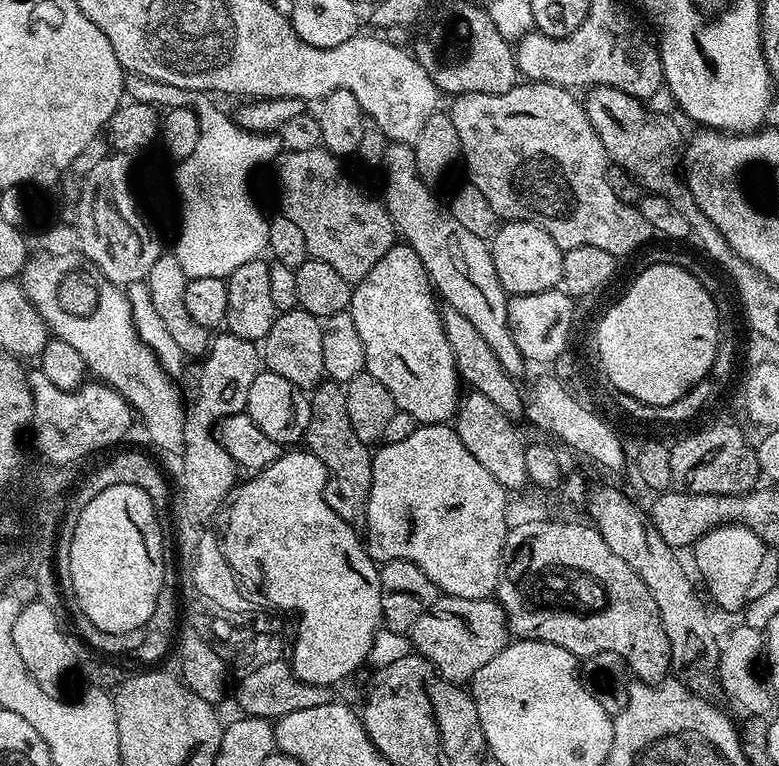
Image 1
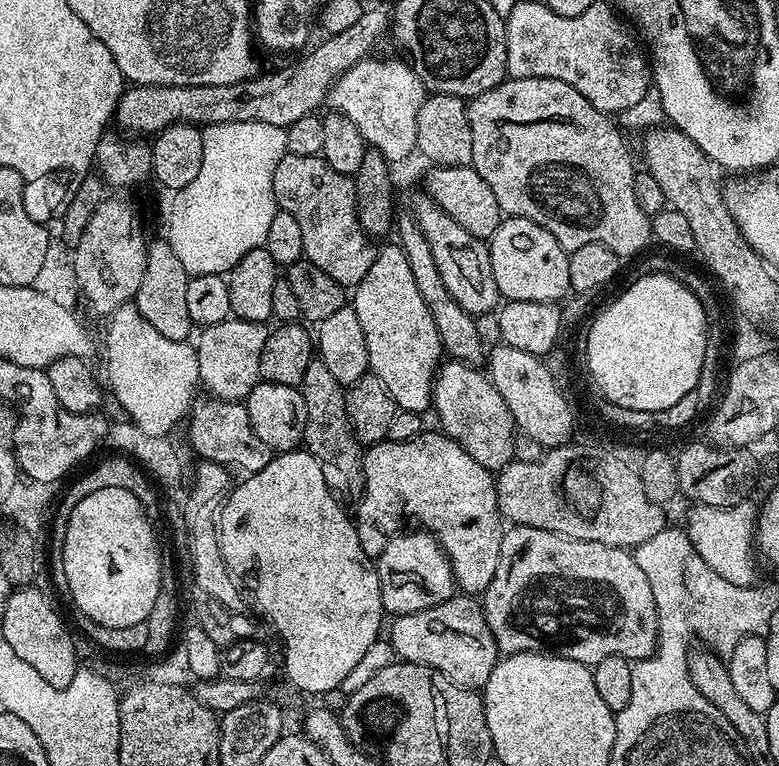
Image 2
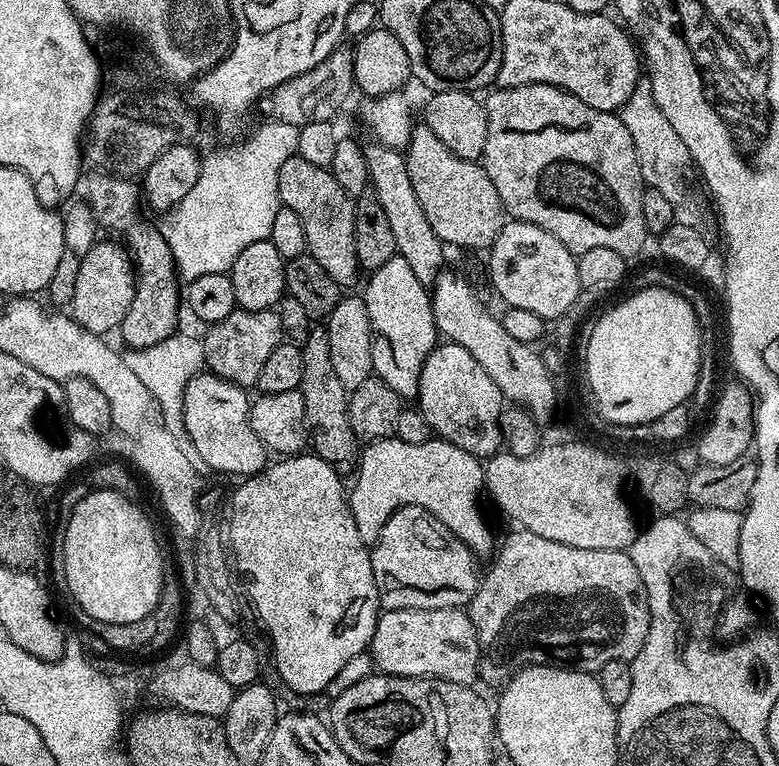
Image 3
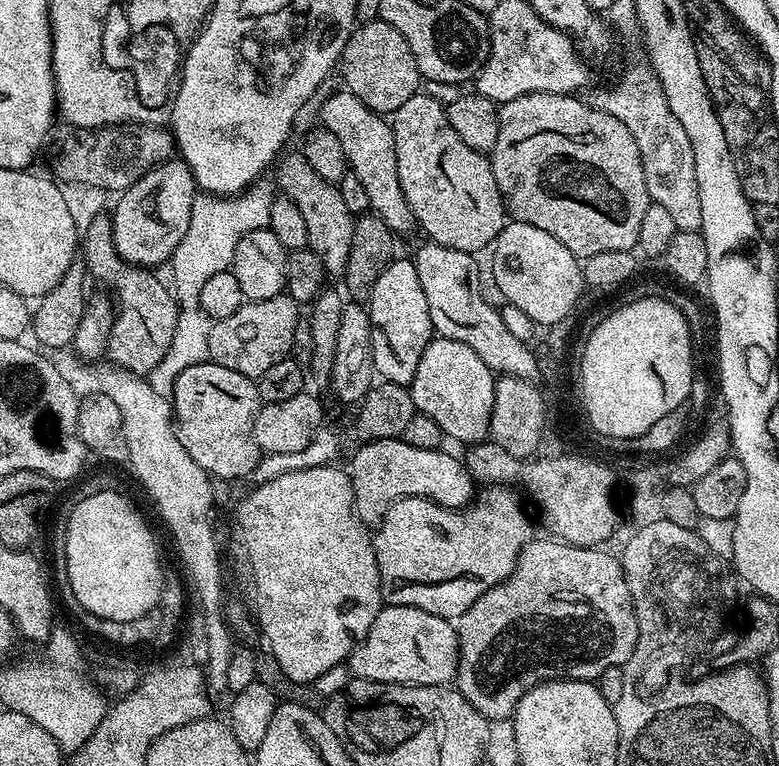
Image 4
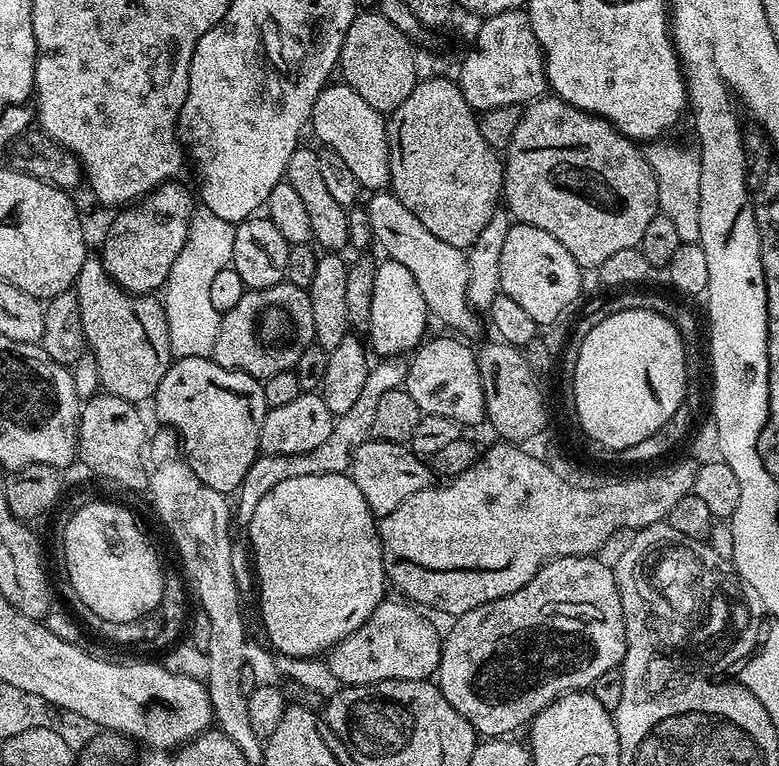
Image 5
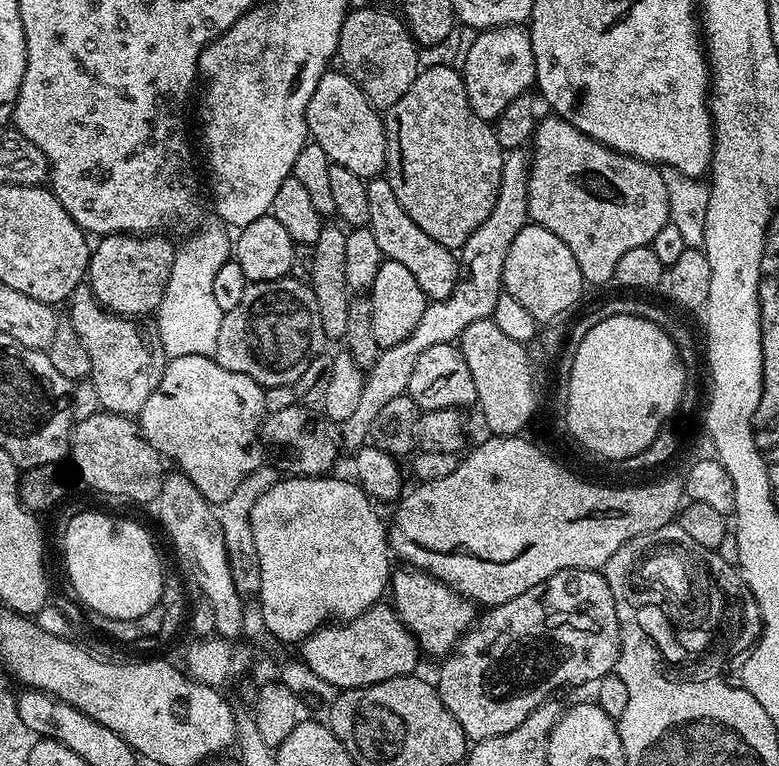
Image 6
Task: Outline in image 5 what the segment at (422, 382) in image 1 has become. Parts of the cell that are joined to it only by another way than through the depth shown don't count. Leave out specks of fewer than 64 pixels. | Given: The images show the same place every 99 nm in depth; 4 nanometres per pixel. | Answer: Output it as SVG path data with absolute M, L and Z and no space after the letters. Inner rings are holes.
M381 259L376 264L369 328L366 331L366 340L371 351L380 358L400 358L411 353L419 348L425 339L424 331L428 328L428 320L430 321L430 313L426 298L422 298L422 290L418 290L414 274L410 274L410 270L402 266L402 262Z

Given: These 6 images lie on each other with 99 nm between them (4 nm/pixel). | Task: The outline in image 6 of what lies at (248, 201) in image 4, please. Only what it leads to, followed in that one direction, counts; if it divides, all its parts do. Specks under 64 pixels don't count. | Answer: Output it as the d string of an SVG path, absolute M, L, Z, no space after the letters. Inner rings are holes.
M219 223L201 230L192 236L177 251L174 266L170 270L170 282L166 282L166 294L154 313L156 330L164 347L164 355L174 356L211 356L215 357L218 346L218 329L222 327L224 312L218 310L214 299L214 274L230 258L230 236Z

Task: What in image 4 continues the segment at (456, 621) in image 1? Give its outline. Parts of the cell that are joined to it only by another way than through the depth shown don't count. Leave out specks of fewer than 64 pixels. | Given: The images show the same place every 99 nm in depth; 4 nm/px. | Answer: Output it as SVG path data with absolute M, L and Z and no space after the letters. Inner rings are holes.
M384 604L379 614L374 618L374 622L370 626L370 630L365 634L356 649L353 650L351 656L348 657L346 663L348 671L357 680L373 680L374 682L382 682L383 684L443 684L451 685L456 678L456 667L460 661L460 640L456 636L456 624L451 620L444 620L440 616L434 614L426 614L426 610L418 610L414 606L394 606L393 604Z

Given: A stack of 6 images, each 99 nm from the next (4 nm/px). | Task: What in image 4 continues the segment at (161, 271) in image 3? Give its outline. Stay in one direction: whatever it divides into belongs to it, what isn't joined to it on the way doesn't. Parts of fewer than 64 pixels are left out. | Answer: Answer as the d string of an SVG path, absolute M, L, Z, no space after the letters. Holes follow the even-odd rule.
M107 215L96 216L82 232L82 259L90 273L91 279L105 280L116 295L114 299L114 315L112 329L108 339L107 359L115 367L125 372L147 374L162 362L166 350L170 350L170 342L174 338L174 330L178 326L181 309L177 305L173 290L155 275L155 271L141 268L135 264L127 264L116 253L112 237L112 221Z

